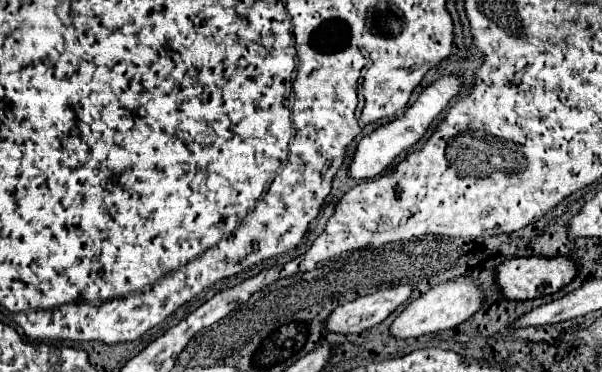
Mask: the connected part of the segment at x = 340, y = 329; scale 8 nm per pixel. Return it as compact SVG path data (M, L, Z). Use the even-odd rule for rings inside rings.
M403 283L389 289L379 289L367 297L359 297L333 311L325 321L325 329L333 333L361 333L385 321L399 305L411 297L413 285Z

